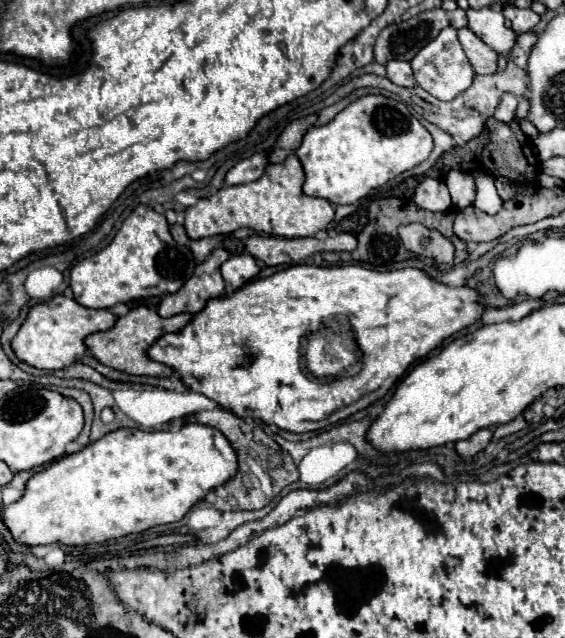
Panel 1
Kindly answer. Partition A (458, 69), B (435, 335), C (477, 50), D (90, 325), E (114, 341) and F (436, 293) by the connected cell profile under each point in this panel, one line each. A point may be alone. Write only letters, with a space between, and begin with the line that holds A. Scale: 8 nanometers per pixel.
A
B F
C
D
E

